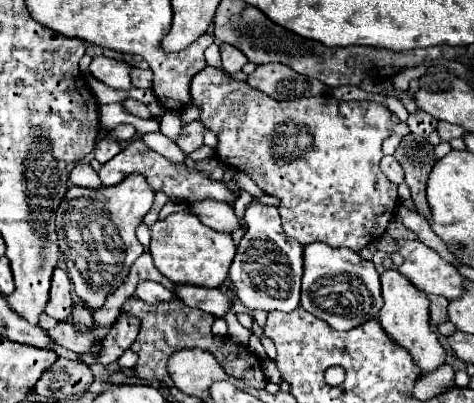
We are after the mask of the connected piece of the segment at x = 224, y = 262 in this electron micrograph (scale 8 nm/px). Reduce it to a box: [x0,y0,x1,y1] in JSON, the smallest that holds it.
[150,213,236,287]

